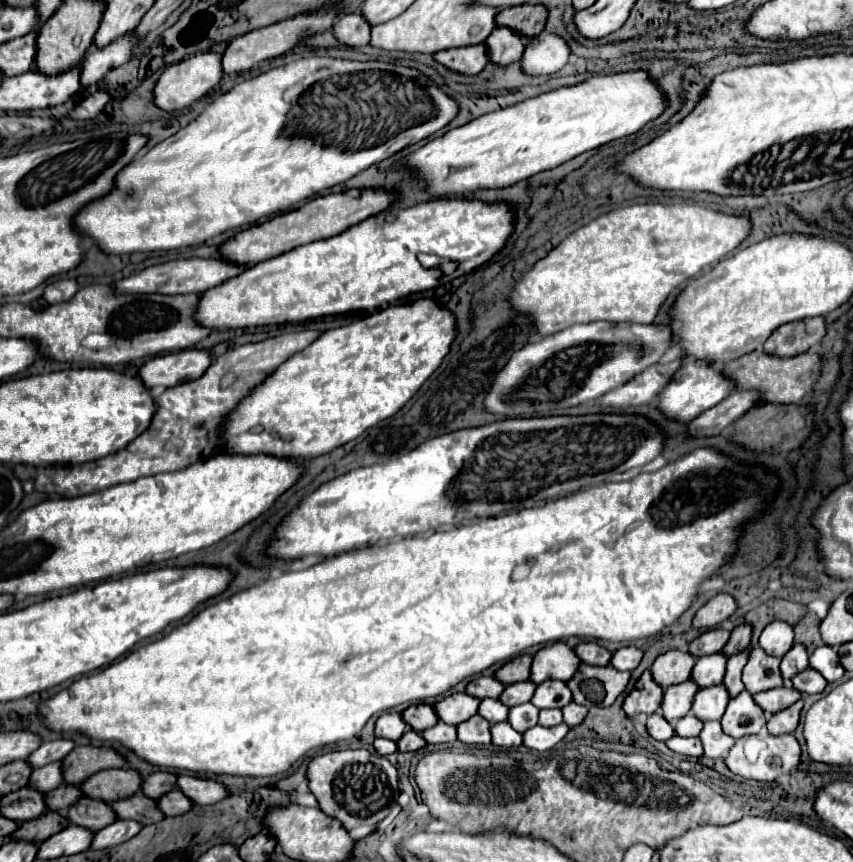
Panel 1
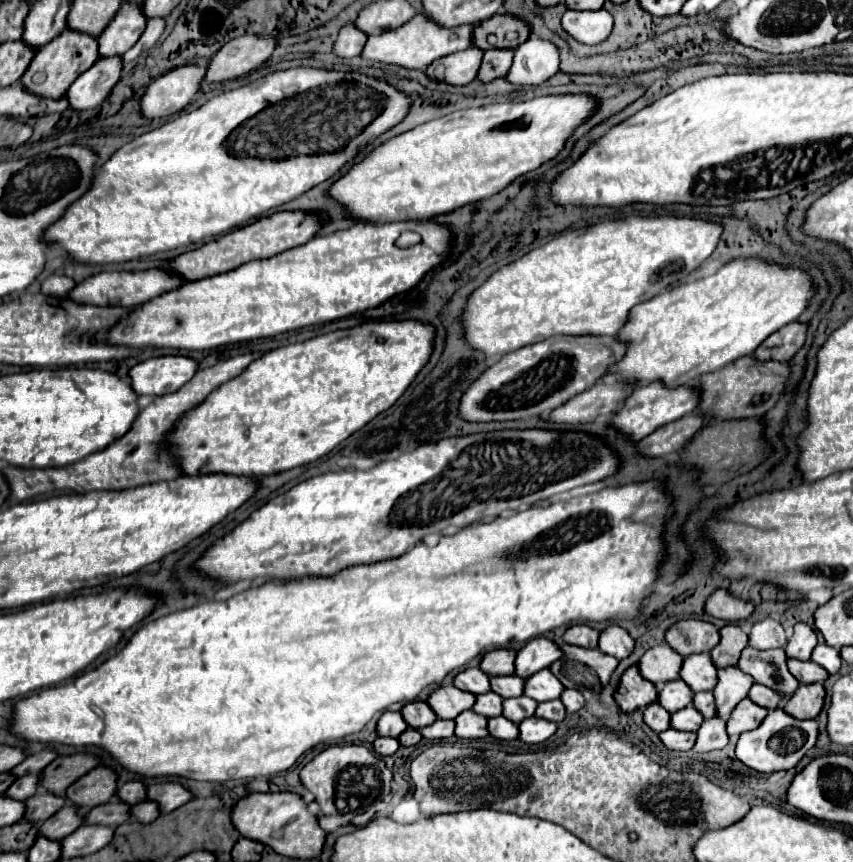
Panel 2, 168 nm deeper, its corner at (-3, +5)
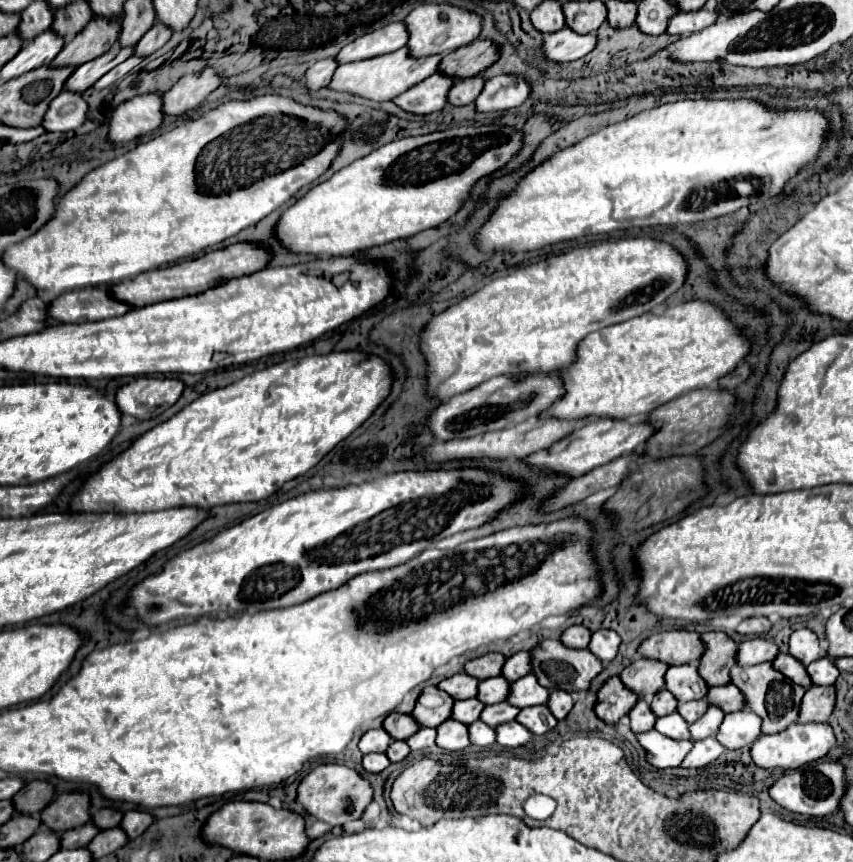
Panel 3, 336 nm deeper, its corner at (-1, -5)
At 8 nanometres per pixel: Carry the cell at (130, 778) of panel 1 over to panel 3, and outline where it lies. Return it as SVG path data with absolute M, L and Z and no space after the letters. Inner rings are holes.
M63 792L59 794L47 810L43 810L41 820L47 828L55 832L65 832L69 828L81 826L91 820L91 798L85 792Z

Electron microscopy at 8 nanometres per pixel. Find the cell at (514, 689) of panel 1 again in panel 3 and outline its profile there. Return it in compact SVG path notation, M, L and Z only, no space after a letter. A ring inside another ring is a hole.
M501 676L497 678L487 678L485 682L479 682L479 694L477 698L483 704L499 704L505 702L505 698L509 696L509 682Z

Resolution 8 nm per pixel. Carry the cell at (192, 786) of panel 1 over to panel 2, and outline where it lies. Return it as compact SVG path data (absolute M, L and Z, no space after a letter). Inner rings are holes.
M155 784L147 788L147 800L157 802L157 806L161 808L161 814L169 814L175 808L179 808L181 804L185 804L187 800L191 800L191 792L187 792L181 784Z

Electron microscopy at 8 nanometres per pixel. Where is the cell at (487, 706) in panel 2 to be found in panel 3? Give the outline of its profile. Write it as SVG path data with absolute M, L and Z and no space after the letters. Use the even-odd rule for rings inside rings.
M469 698L469 700L459 700L453 704L453 714L451 718L463 722L463 724L471 724L471 722L477 722L481 718L481 712L483 712L485 704L479 702L477 698Z

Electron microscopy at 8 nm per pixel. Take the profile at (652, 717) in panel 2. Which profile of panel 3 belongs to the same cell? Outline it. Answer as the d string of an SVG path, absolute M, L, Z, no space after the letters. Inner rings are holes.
M639 700L635 704L635 708L629 712L629 718L631 718L631 730L635 734L643 734L647 730L653 730L655 722L657 722L657 716L651 712L651 708L645 700Z

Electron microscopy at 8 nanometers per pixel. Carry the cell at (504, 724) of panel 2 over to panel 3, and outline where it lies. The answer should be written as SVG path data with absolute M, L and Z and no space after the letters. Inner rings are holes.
M481 720L469 724L469 736L471 736L471 744L475 746L491 746L497 742L497 732Z

